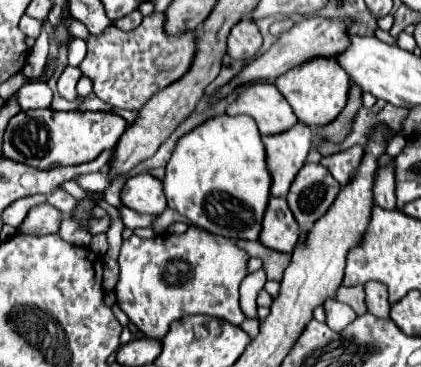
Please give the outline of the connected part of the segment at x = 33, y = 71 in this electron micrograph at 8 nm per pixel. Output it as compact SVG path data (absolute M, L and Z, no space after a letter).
M47 19L42 22L41 34L30 49L26 64L22 69L23 74L28 78L40 78L44 73L49 50L48 35L44 28L46 21Z

